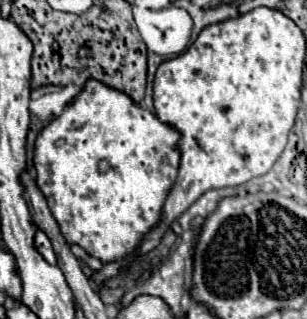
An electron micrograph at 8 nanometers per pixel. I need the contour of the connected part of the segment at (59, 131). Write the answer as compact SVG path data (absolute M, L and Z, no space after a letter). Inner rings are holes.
M89 79L77 99L59 117L55 117L35 141L33 161L37 169L37 185L45 195L67 243L81 245L101 263L109 263L131 253L147 231L161 219L161 207L177 175L177 139L177 131L159 123L153 113L133 103L127 95L111 91L111 87L103 87L103 83ZM99 159L107 159L111 165L105 175L97 171Z

